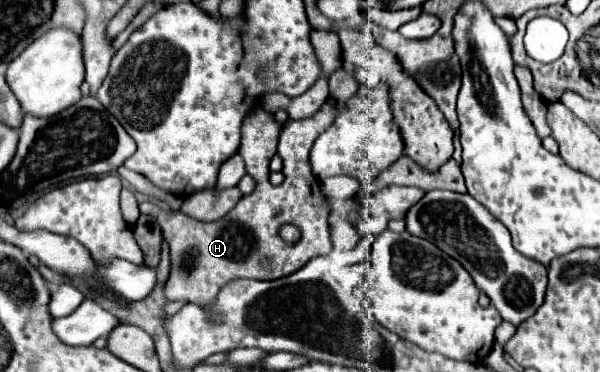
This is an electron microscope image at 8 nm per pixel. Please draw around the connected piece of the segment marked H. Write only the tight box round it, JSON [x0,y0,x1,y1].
[154,100,334,306]

